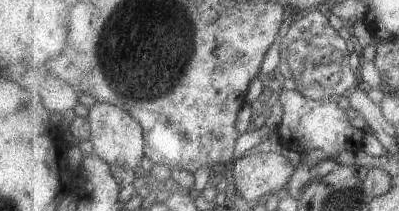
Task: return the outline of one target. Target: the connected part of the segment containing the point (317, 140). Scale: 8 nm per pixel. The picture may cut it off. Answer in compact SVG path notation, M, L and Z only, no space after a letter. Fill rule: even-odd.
M282 89L280 103L285 115L281 119L281 125L277 126L283 139L282 146L295 149L295 151L320 149L328 156L327 159L337 159L337 155L343 154L343 151L354 153L360 150L363 145L361 139L363 139L364 132L351 125L351 119L337 102L338 99L334 97L323 96L322 99L313 100L304 97L296 90Z

